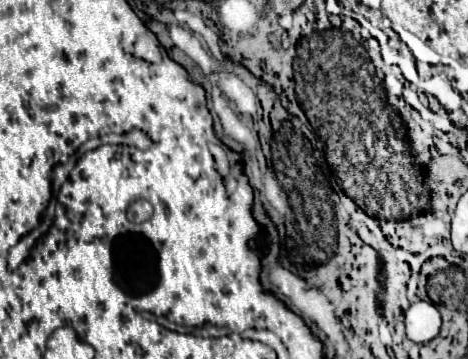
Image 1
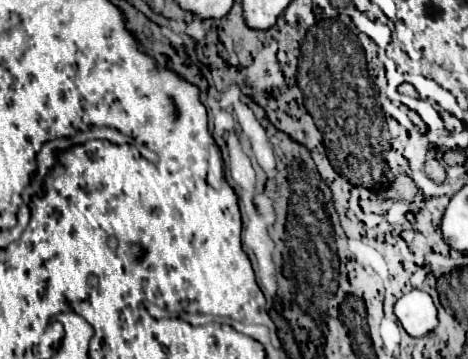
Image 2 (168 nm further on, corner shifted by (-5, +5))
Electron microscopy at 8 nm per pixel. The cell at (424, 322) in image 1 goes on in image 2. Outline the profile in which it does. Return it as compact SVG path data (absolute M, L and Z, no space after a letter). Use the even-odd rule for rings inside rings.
M412 289L410 293L402 295L394 305L394 315L410 337L422 337L430 333L438 325L436 313L438 311L432 303L432 297L420 289Z

